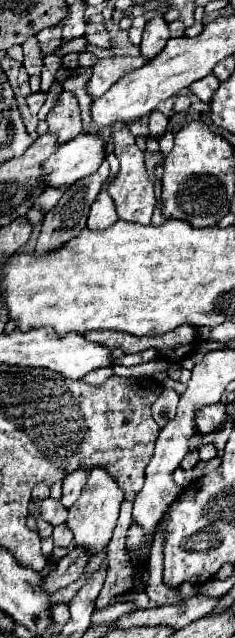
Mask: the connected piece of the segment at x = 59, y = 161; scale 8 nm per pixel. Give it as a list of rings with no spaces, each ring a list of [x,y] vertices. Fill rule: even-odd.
[[[80,134],[60,144],[58,150],[42,164],[42,184],[60,188],[98,170],[104,160],[104,142],[96,134]]]

